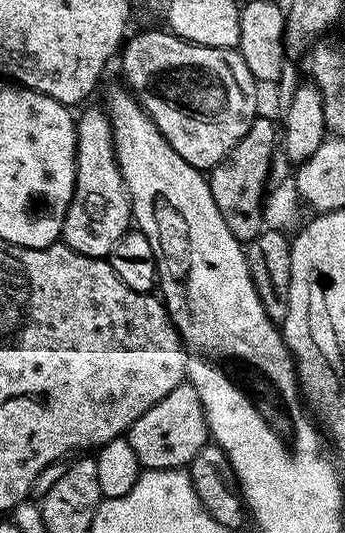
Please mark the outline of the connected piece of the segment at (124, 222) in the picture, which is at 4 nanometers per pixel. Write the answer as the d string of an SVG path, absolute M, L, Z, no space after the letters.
M102 107L85 109L76 117L76 179L60 241L85 257L106 259L131 228L130 196L120 175L110 116Z

